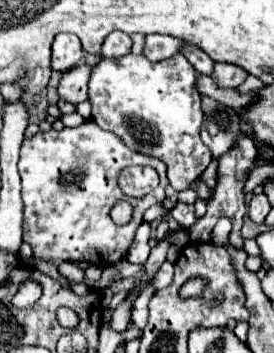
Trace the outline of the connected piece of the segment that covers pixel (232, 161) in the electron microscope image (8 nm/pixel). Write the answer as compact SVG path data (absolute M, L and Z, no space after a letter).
M238 136L234 148L230 148L226 154L220 156L220 166L218 166L218 184L216 184L216 188L214 188L214 196L212 196L212 200L210 200L210 204L208 204L206 214L204 214L200 220L196 220L196 224L192 226L192 232L190 232L190 240L192 240L192 242L208 242L208 240L210 240L210 232L212 232L214 224L218 222L218 218L226 216L226 218L232 220L230 244L232 244L234 248L242 250L244 238L242 238L240 230L242 230L242 218L244 218L244 214L246 214L244 192L242 192L242 188L244 188L244 176L246 176L246 172L252 168L256 156L258 156L258 150L256 150L254 142L252 142L248 136Z

